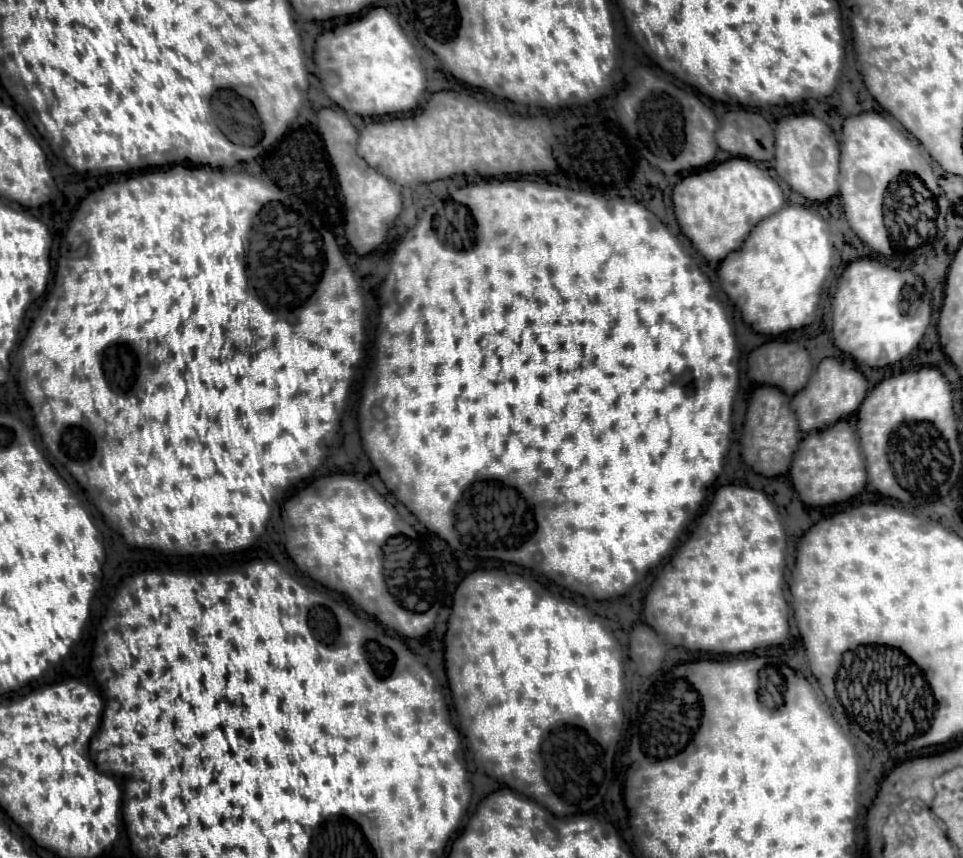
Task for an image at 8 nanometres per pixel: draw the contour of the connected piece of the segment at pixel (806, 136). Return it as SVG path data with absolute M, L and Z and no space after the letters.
M812 114L788 115L775 122L775 158L777 176L795 192L813 202L825 202L837 194L839 144L833 130Z

